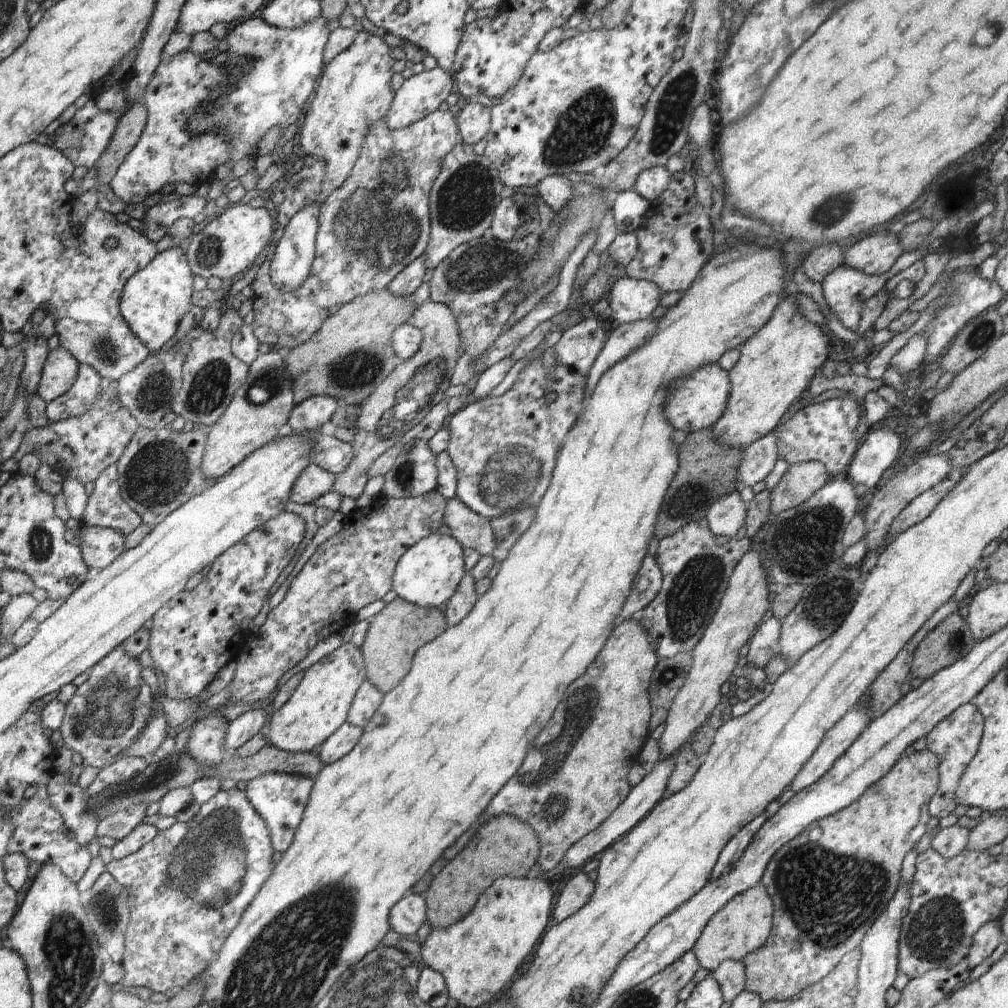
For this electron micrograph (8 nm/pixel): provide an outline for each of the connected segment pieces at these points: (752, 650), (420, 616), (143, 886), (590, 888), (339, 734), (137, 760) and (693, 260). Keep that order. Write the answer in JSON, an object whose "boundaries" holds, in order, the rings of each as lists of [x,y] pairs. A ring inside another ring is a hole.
{"boundaries":[[[[769,613],[766,619],[759,624],[748,643],[749,652],[742,664],[763,669],[772,658],[779,646],[781,619]]],[[[396,597],[370,619],[370,628],[361,646],[366,679],[382,693],[394,690],[410,672],[416,651],[448,628],[445,614],[434,607],[421,607]]],[[[235,787],[218,791],[189,821],[158,830],[152,841],[138,852],[109,862],[105,871],[129,890],[130,918],[121,960],[124,976],[120,984],[166,992],[177,986],[183,989],[198,978],[208,964],[218,958],[224,940],[238,926],[262,884],[272,876],[274,852],[266,822],[254,810],[246,792]]],[[[582,871],[570,878],[563,886],[558,902],[556,902],[556,908],[554,908],[553,916],[557,922],[566,920],[572,914],[576,914],[580,908],[586,906],[586,902],[590,900],[596,888],[596,882],[592,882],[587,873]]],[[[348,722],[344,723],[332,736],[329,736],[320,746],[317,753],[323,765],[329,765],[344,758],[358,744],[363,729]]],[[[124,757],[120,760],[99,769],[96,780],[90,784],[86,794],[88,796],[98,796],[102,790],[114,784],[122,784],[124,780],[132,778],[137,774],[142,774],[142,771],[148,766],[148,759],[140,757]]],[[[691,172],[671,173],[670,184],[662,194],[651,202],[648,214],[643,218],[642,226],[636,230],[638,250],[632,262],[625,265],[625,276],[635,280],[648,280],[658,285],[662,292],[686,292],[700,271],[712,256],[714,250],[713,226],[709,215],[693,191],[694,175]]]]}

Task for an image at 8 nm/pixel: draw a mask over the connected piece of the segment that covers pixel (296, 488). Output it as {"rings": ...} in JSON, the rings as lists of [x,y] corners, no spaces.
{"rings":[[[311,463],[304,472],[300,472],[296,484],[290,490],[290,500],[298,504],[310,504],[320,498],[322,494],[332,491],[336,475],[322,470]]]}

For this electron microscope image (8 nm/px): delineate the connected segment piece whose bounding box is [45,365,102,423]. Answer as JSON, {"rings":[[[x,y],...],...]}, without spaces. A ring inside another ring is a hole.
{"rings":[[[80,365],[78,378],[72,388],[56,400],[46,403],[45,414],[50,422],[84,416],[100,398],[100,380],[102,377],[92,366]]]}

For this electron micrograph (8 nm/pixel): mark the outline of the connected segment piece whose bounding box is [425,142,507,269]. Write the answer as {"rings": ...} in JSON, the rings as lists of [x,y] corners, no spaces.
{"rings":[[[466,142],[454,146],[444,157],[429,194],[431,233],[425,248],[426,268],[435,269],[452,250],[489,232],[494,210],[506,194],[498,170],[488,164],[486,156],[475,154],[473,146]]]}

